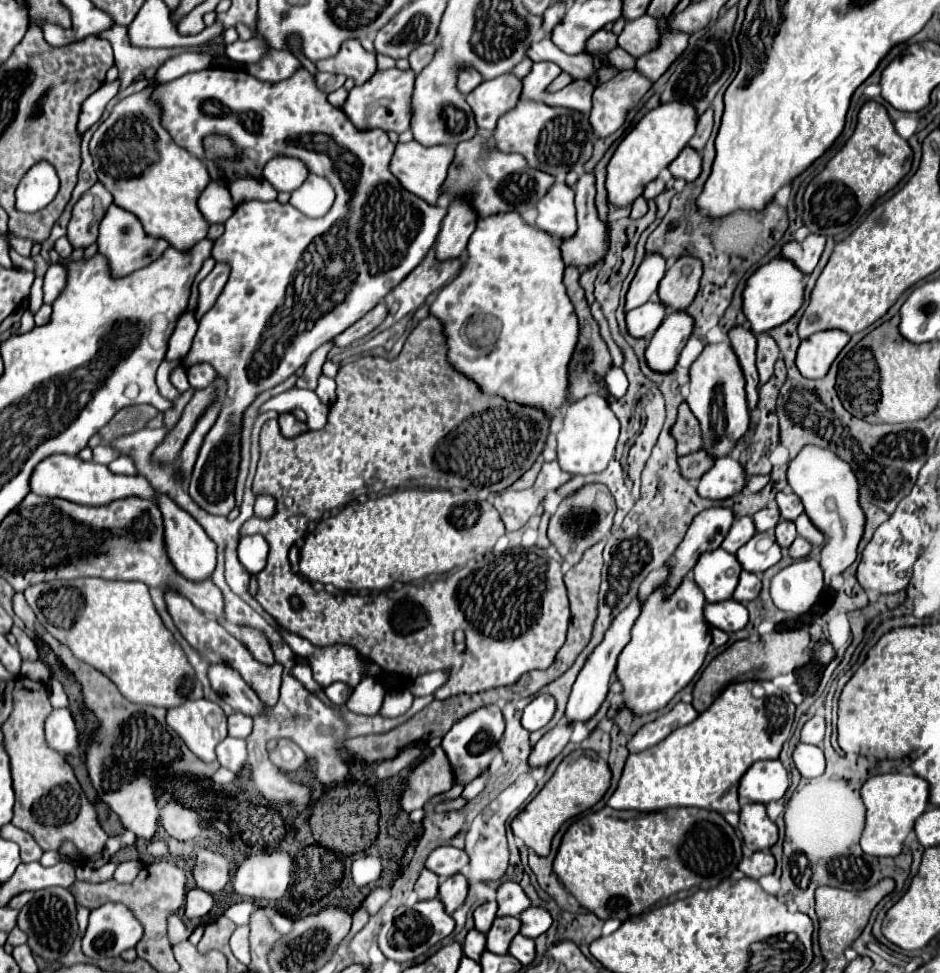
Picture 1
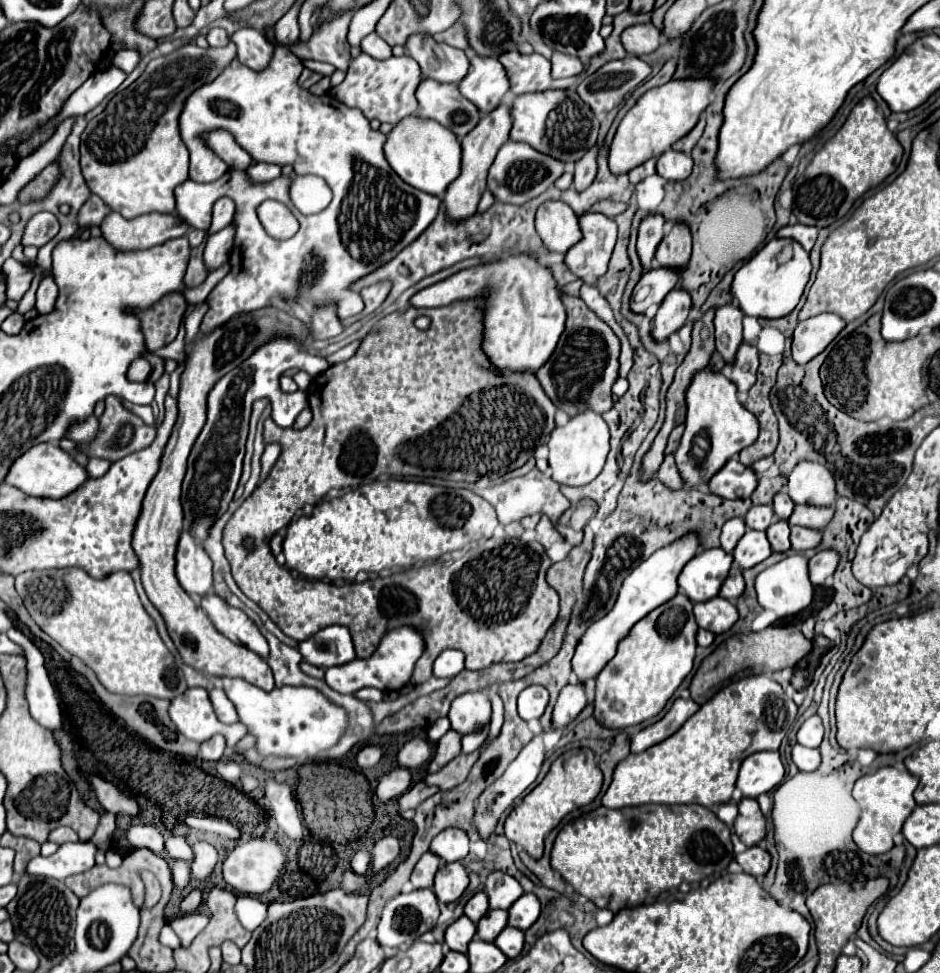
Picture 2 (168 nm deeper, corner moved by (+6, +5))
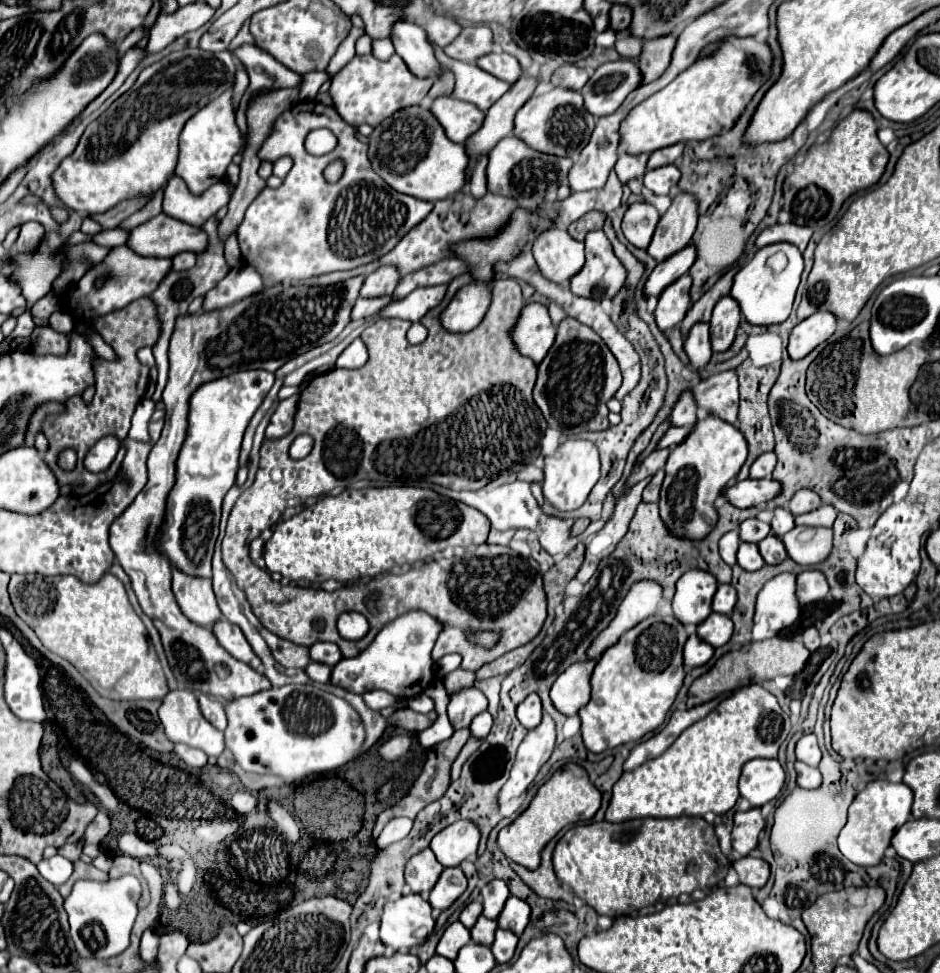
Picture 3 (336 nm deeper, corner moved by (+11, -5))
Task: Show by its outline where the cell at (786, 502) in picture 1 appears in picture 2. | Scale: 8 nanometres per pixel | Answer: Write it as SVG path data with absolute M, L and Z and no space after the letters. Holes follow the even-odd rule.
M778 492L774 496L774 514L776 514L776 518L788 520L792 510L794 510L794 502L790 500L790 496L786 492Z

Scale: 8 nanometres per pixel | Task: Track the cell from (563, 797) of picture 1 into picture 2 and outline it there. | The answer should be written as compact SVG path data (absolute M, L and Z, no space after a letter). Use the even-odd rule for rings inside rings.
M568 752L560 758L556 758L552 762L548 774L544 776L544 780L530 794L526 794L522 804L516 806L510 812L510 816L506 818L506 824L504 824L506 838L524 846L524 850L532 858L540 858L544 854L546 834L552 828L556 828L568 812L590 804L600 794L600 788L602 788L602 772L600 772L598 764L594 762L594 756L588 756L584 752L574 752L574 754Z

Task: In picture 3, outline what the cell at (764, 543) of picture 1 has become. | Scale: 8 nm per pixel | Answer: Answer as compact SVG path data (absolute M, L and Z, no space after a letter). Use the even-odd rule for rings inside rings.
M741 542L739 552L737 552L737 562L741 568L745 568L749 572L753 572L765 564L765 560L759 554L757 544L749 544L749 542Z

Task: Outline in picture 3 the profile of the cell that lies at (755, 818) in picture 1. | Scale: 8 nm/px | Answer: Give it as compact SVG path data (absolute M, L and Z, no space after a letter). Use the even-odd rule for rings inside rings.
M759 808L747 812L735 812L735 826L731 832L731 844L741 854L747 856L757 846L757 836L765 828L765 818Z

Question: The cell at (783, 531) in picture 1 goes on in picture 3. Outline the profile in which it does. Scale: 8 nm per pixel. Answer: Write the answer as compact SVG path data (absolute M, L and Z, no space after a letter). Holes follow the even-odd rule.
M773 534L763 538L757 546L759 546L759 552L761 552L761 556L767 564L779 564L787 558L787 552L785 552L785 546L783 546L781 538L777 538Z

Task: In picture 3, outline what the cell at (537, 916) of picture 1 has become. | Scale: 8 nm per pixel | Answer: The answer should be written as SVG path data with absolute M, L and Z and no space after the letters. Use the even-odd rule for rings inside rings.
M509 896L507 902L505 902L505 908L501 910L499 918L497 918L497 924L499 928L503 930L511 930L513 934L521 936L521 932L525 930L527 922L529 922L529 904L517 896Z

